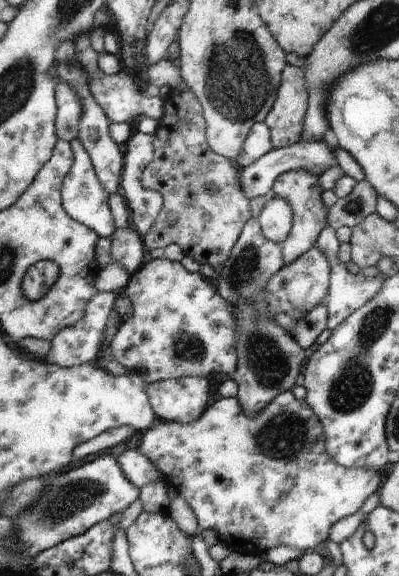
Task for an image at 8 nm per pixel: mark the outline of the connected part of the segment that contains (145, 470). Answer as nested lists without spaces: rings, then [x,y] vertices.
[[[127,447],[126,451],[120,453],[118,458],[115,459],[118,461],[124,476],[135,487],[140,488],[142,485],[148,484],[150,481],[155,481],[158,477],[162,477],[156,466],[151,464],[136,449]]]

